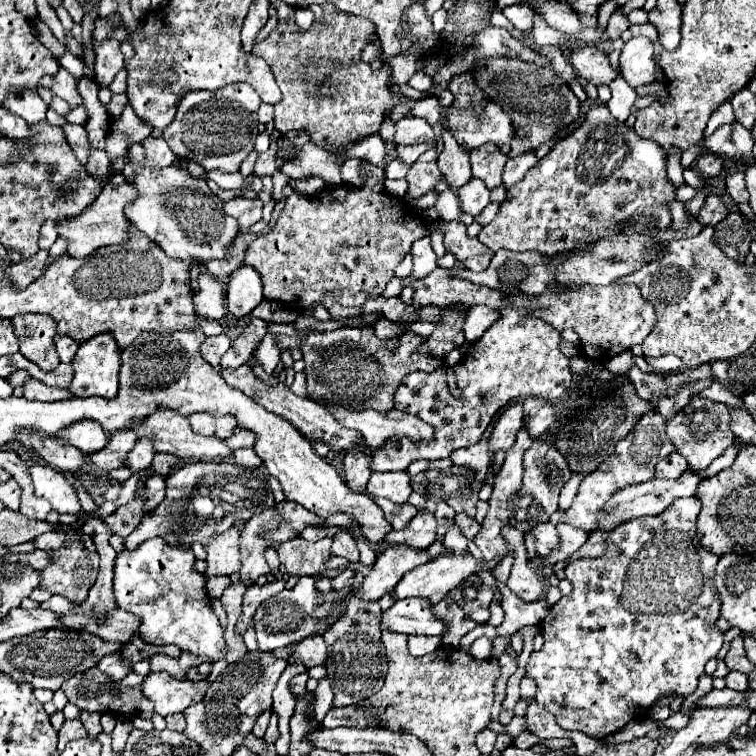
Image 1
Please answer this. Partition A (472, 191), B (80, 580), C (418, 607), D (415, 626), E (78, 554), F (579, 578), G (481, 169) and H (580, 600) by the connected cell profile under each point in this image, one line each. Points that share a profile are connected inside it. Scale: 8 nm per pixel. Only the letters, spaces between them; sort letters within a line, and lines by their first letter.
A
B E
C D
F H
G

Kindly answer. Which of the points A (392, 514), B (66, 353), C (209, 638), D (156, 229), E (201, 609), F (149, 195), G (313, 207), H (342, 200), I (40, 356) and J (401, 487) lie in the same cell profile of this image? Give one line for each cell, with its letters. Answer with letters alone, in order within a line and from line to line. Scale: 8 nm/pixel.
A
B
C E
D F
G H
I
J

